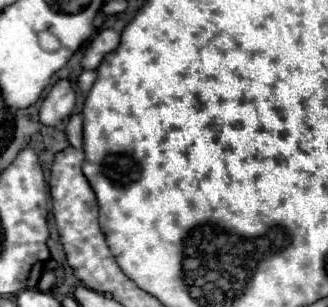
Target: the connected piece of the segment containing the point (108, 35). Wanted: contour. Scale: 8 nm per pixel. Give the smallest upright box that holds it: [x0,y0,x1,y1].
[82,28,120,70]

